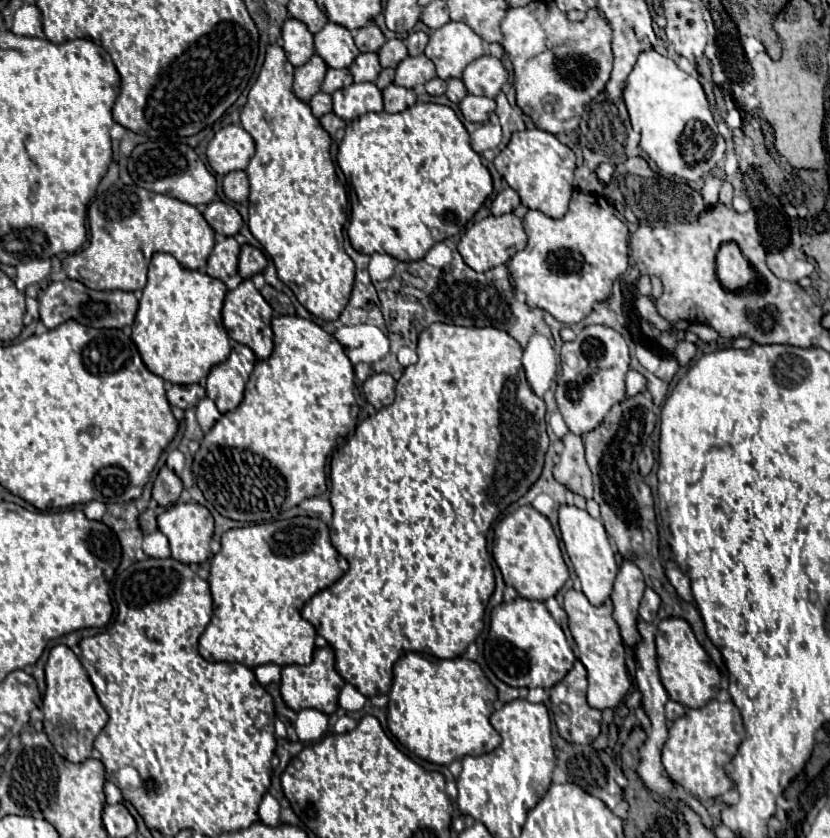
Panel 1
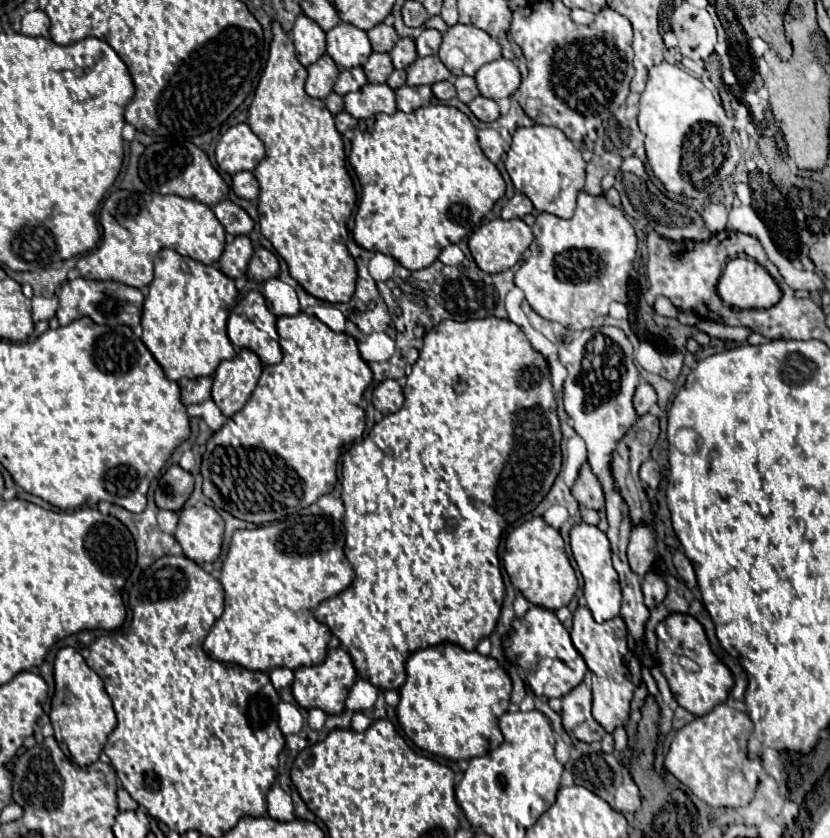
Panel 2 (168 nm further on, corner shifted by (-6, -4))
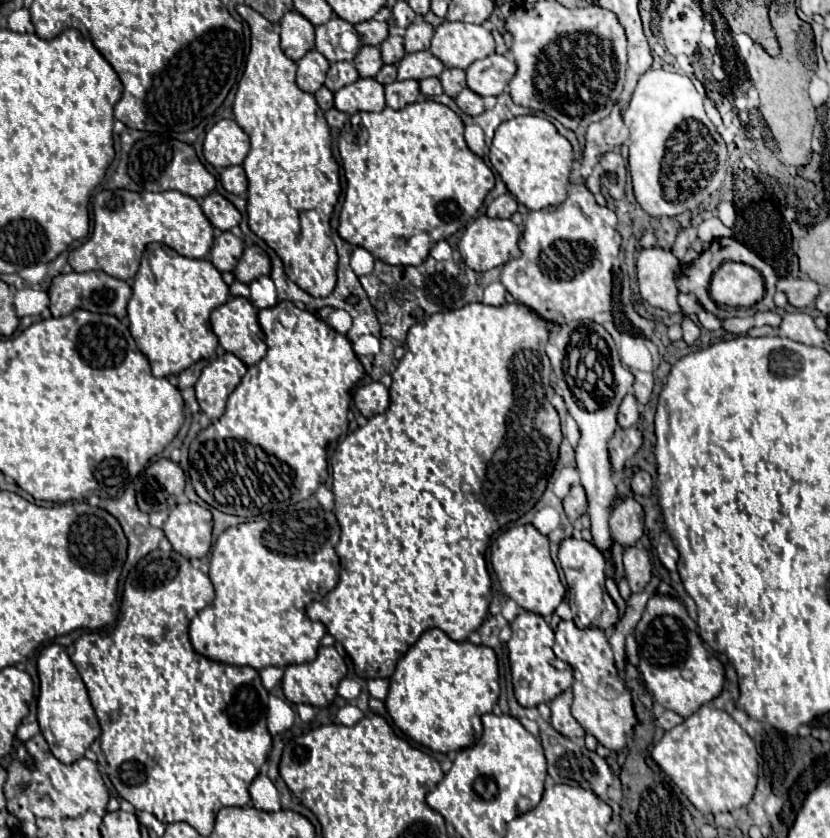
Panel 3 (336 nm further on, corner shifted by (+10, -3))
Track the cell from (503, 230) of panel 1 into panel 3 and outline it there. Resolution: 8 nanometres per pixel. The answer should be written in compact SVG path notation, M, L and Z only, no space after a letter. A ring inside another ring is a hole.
M480 216L466 228L458 250L472 270L486 272L520 258L520 234L520 228L512 220Z

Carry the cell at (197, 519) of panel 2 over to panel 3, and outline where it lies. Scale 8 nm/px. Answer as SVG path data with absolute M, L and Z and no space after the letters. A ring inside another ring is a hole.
M196 502L178 504L164 522L164 534L184 558L204 558L212 546L212 514Z

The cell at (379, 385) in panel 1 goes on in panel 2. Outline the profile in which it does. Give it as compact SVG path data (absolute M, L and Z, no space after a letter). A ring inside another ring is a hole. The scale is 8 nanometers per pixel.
M384 379L373 391L372 403L382 415L396 413L402 407L402 401L404 401L402 387L398 385L396 379Z

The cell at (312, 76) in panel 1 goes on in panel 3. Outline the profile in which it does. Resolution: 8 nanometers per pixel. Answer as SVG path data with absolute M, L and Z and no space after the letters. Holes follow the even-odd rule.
M310 50L304 58L300 58L298 76L296 76L300 90L314 94L324 84L328 66L330 66L330 62L318 50Z

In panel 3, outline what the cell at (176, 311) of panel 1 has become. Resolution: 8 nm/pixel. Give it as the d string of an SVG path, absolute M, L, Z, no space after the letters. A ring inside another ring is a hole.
M160 242L148 244L142 254L142 260L140 260L140 270L134 276L132 292L134 294L128 302L130 332L132 332L138 348L150 360L154 376L180 374L182 370L190 368L198 360L214 356L214 352L218 348L218 338L210 328L210 312L228 300L228 284L222 280L222 274L212 266L212 262L208 262L204 258L194 260L194 258L180 256L176 250L172 250L170 246L160 244Z

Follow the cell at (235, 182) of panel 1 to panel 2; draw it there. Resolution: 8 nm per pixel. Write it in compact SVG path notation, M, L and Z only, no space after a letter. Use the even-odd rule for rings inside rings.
M242 171L232 177L232 191L240 199L256 199L258 197L258 181L252 175L252 171Z

